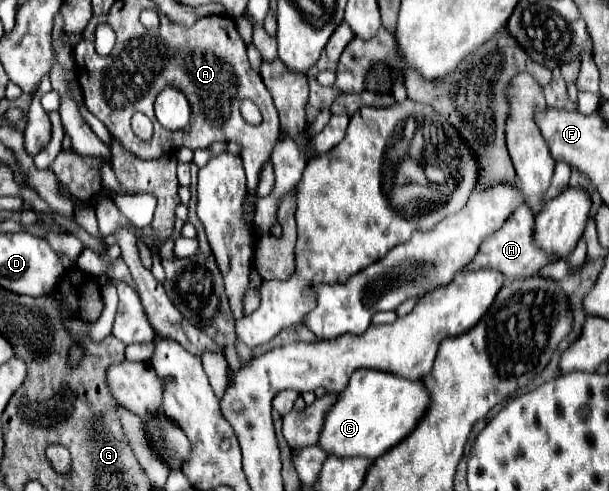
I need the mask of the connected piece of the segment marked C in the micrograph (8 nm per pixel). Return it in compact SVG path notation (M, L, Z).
M355 370L347 388L337 396L325 414L325 424L319 434L319 446L333 456L353 458L363 456L375 460L393 444L401 442L429 404L423 382L411 382L395 374L379 370Z

